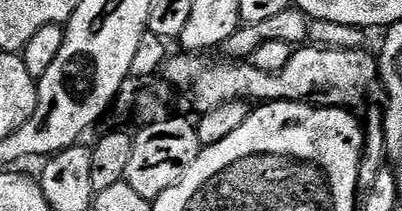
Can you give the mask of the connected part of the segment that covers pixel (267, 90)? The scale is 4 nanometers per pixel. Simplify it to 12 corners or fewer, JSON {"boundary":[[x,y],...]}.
{"boundary":[[315,43],[282,71],[169,56],[163,70],[200,115],[328,97],[360,105],[381,80],[367,48]]}

